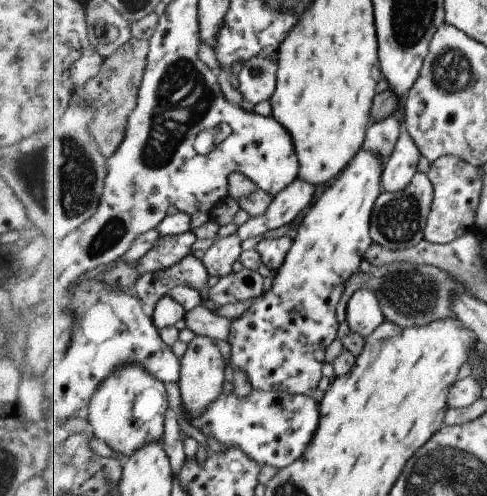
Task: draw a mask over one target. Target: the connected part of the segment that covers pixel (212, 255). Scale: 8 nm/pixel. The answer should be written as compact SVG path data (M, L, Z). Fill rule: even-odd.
M234 233L225 238L218 237L205 251L202 259L211 276L224 277L233 272L233 264L243 254L241 242L239 234Z

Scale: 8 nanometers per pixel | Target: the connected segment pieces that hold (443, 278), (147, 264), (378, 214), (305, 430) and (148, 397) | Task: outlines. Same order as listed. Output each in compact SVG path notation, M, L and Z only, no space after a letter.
M395 262L391 266L372 266L371 272L359 272L354 274L347 282L343 300L339 303L338 319L345 320L346 305L351 300L355 291L360 288L369 288L377 294L385 318L401 328L411 326L429 326L435 320L447 320L455 317L454 298L467 293L467 288L455 280L449 272L443 268L437 268L433 264L411 264L409 262Z
M189 231L181 236L162 236L153 250L137 261L139 274L160 271L179 264L185 256L191 255L197 236Z
M417 172L410 185L396 192L383 192L375 202L371 216L370 232L375 243L389 250L413 248L425 239L425 227L435 196L435 188L426 173Z
M227 389L219 396L219 400L215 400L211 404L211 408L207 408L207 412L203 412L203 416L195 418L190 424L198 428L205 437L213 436L222 446L239 446L243 452L247 453L247 456L251 456L267 471L274 473L282 468L290 467L307 452L315 434L317 434L321 420L320 404L317 404L315 398L310 396L293 396L290 392L277 391L276 389L269 392L259 392L259 390L253 389L249 398L241 398L235 392L230 392Z
M131 360L103 382L81 420L90 433L105 442L113 452L130 458L145 444L163 442L163 422L170 414L166 382Z

